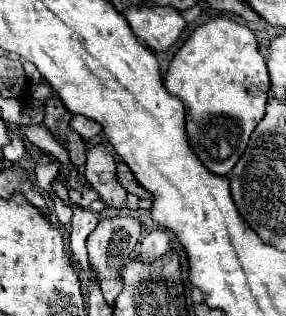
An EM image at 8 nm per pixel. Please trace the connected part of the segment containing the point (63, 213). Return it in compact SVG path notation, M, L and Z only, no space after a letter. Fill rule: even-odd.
M51 184L51 190L49 190L49 198L53 200L53 206L55 206L55 214L57 214L59 222L61 222L61 224L63 224L63 228L69 232L69 222L71 222L73 210L69 210L69 206L65 206L65 204L61 202L61 198L57 196L57 192L55 192L55 186L53 186L53 184Z

